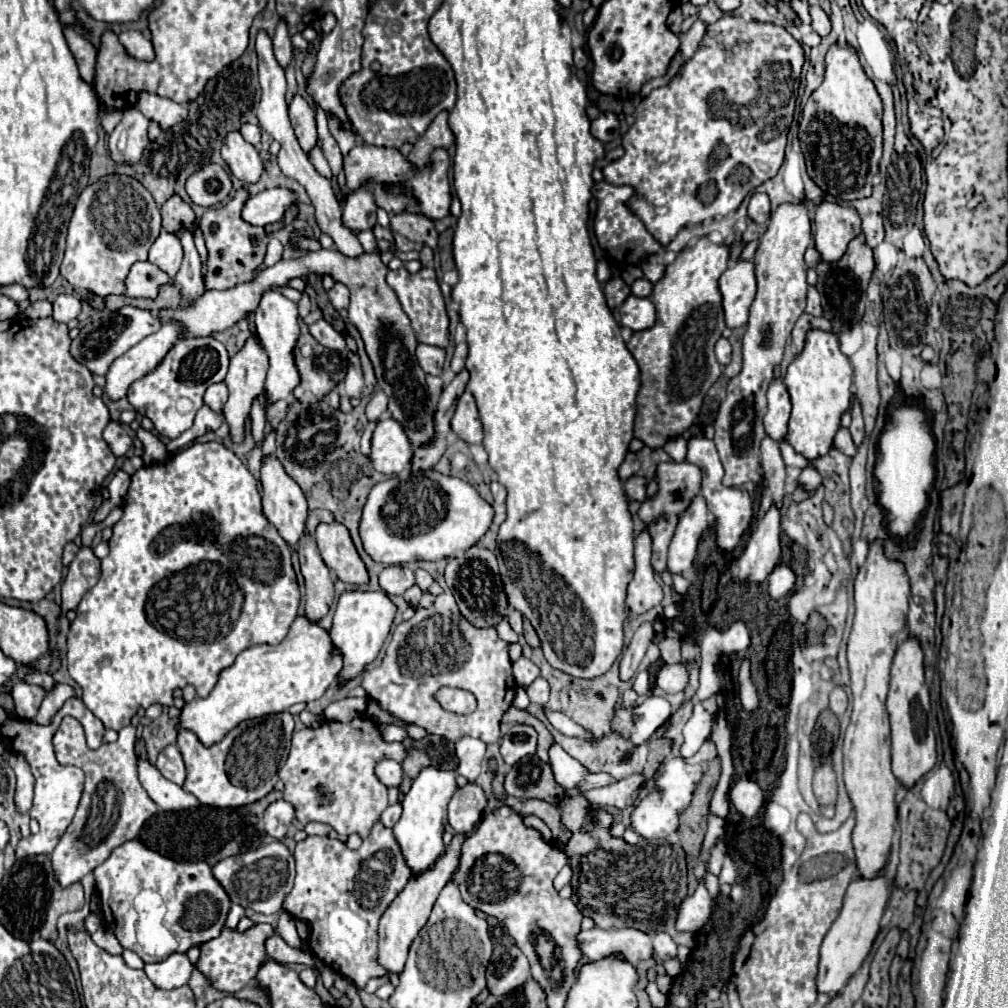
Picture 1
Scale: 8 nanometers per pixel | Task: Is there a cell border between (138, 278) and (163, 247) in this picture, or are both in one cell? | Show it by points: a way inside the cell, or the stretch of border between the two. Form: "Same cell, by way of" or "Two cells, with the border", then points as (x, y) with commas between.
Two cells, with the border (147, 261), (150, 261), (152, 264), (155, 264), (156, 266), (159, 266), (163, 271), (167, 271), (167, 273), (171, 275), (173, 279), (175, 279)

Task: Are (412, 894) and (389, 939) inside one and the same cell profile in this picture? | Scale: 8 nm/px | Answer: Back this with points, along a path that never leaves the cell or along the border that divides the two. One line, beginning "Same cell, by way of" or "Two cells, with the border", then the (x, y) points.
Same cell, by way of (396, 917)

